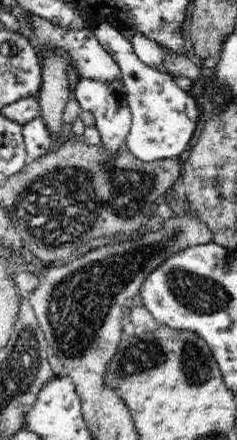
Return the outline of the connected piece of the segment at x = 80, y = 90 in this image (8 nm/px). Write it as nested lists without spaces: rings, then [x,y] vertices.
[[[78,78],[76,87],[74,87],[74,97],[80,104],[82,111],[90,111],[95,117],[95,128],[99,131],[101,145],[109,155],[114,155],[125,143],[128,132],[131,128],[131,111],[127,101],[126,86],[124,80],[118,78],[111,84],[106,82]]]

